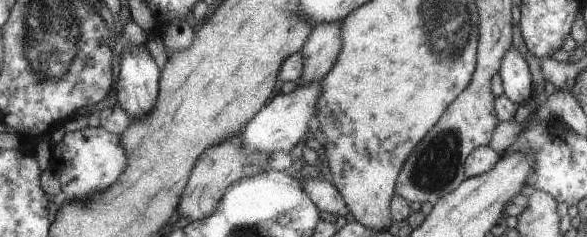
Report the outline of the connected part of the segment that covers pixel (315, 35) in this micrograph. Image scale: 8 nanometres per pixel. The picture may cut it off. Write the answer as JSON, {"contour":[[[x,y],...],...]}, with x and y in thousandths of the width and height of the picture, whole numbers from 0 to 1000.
{"contour":[[[571,93],[566,101],[542,105],[526,143],[518,198],[511,207],[514,249],[514,274],[518,283],[516,308],[511,333],[501,342],[508,363],[521,363],[533,346],[545,346],[555,308],[567,283],[574,232],[579,215],[581,165],[579,165],[579,97]]]}

